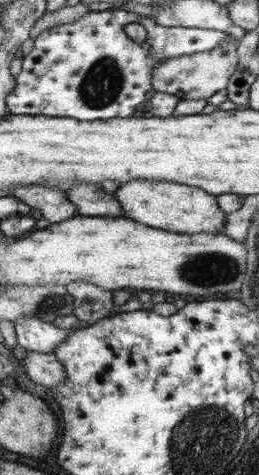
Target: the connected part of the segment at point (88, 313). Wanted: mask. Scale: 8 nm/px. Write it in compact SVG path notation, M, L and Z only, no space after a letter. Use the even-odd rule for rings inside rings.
M74 281L65 286L66 290L75 297L73 315L79 320L97 321L112 312L115 303L112 291L104 290L89 282Z

